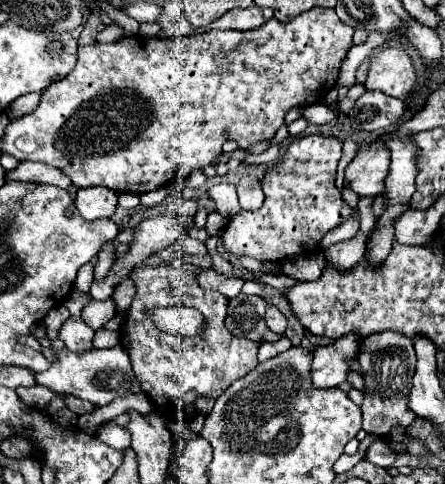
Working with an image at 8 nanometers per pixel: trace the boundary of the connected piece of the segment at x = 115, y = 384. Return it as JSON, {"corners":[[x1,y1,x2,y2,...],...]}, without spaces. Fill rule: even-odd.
{"corners":[[115,346,109,350,89,350,89,352,71,352,69,348,61,348,61,350,51,348,51,350,55,354,55,360,51,362,49,370,37,372,35,380,37,384,47,386,57,394,77,396,89,400,93,406,99,408,99,406,107,406,117,396,127,396,141,390,133,374,129,354,125,352,123,346]]}

